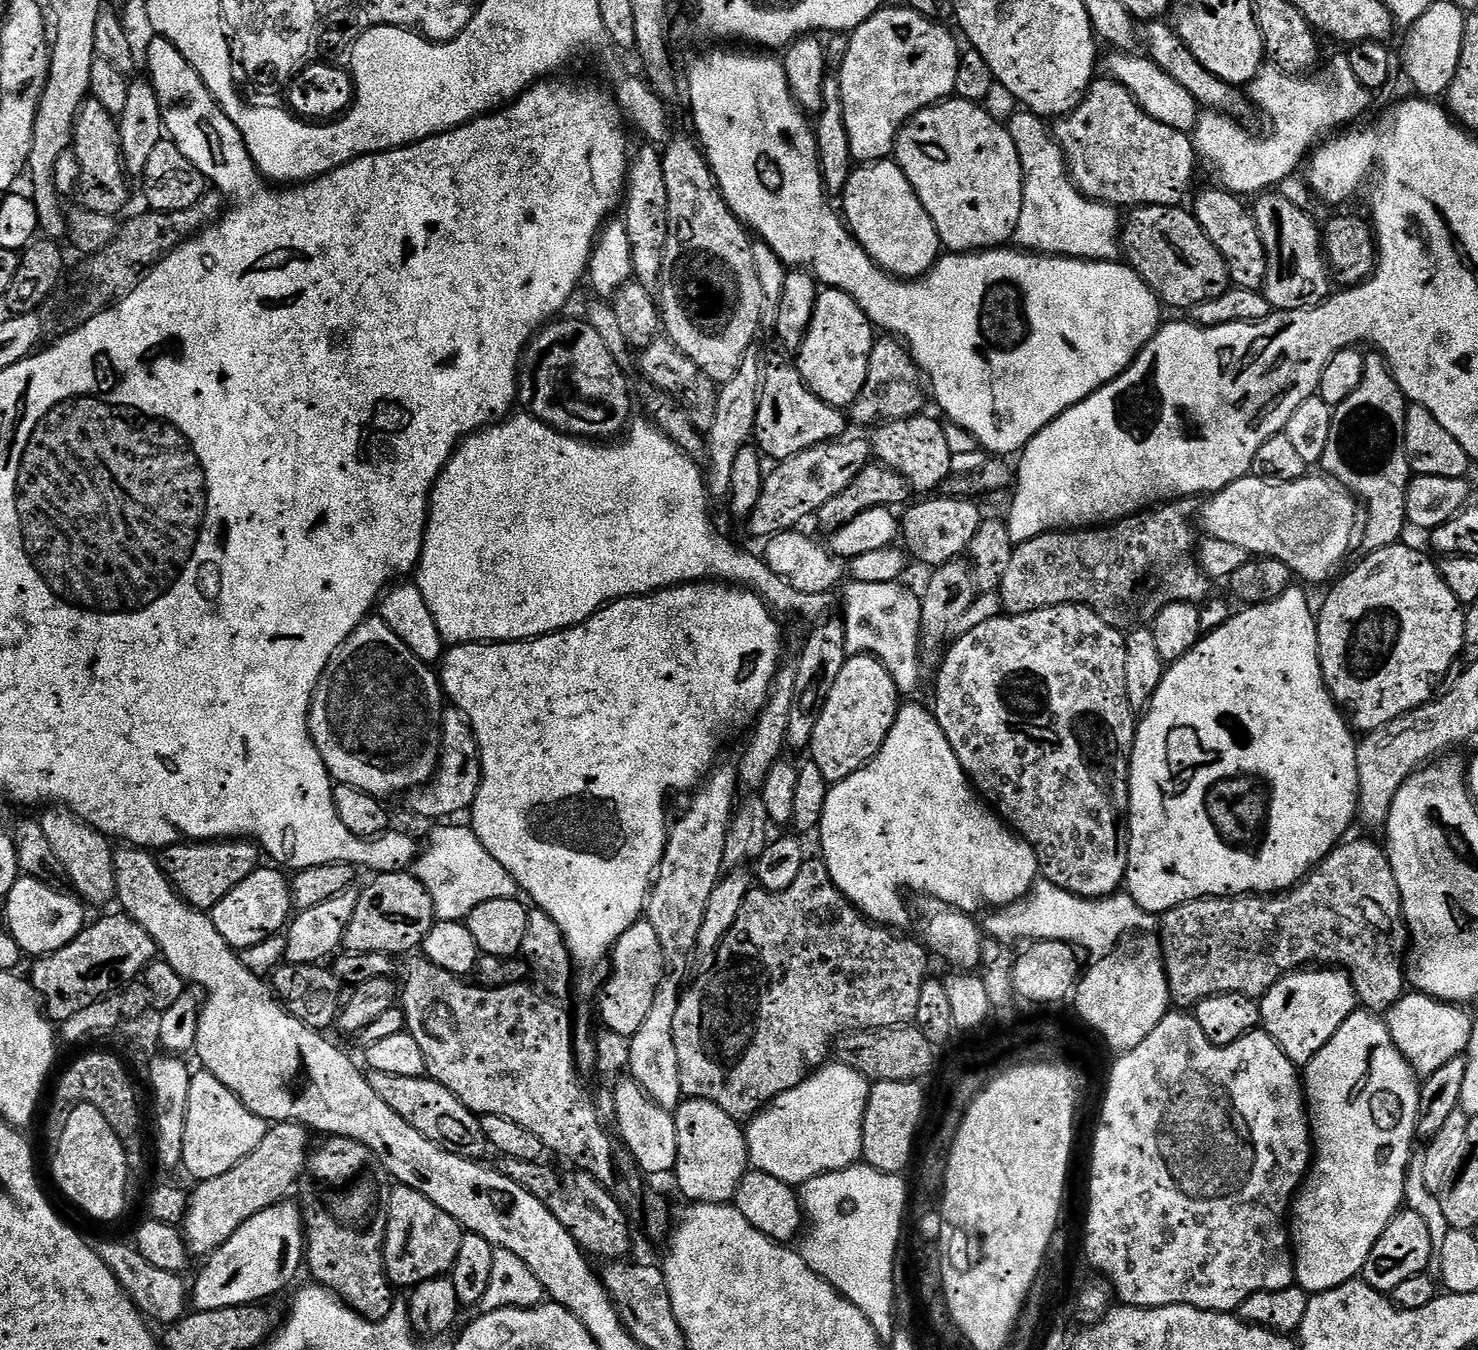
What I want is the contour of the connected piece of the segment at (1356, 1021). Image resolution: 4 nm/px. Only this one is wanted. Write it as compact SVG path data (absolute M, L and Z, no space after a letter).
M1357 1010L1352 1013L1346 1022L1314 1054L1314 1058L1302 1072L1302 1087L1304 1089L1304 1099L1308 1109L1308 1123L1312 1129L1312 1142L1314 1145L1314 1155L1310 1165L1310 1171L1303 1184L1300 1185L1294 1203L1290 1209L1290 1243L1294 1249L1294 1263L1296 1265L1296 1284L1309 1294L1334 1290L1334 1286L1342 1286L1346 1282L1357 1279L1363 1273L1366 1262L1370 1258L1370 1250L1382 1238L1386 1226L1401 1211L1404 1200L1404 1183L1408 1180L1408 1163L1412 1160L1412 1143L1418 1140L1416 1123L1420 1117L1420 1086L1416 1071L1402 1058L1398 1046L1390 1038L1390 1030L1387 1023L1379 1015L1368 1010Z

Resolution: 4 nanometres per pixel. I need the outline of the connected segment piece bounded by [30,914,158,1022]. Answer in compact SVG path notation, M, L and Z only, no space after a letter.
M104 916L84 927L66 946L39 957L32 968L32 991L42 1001L53 1022L63 1022L78 1014L80 1008L109 995L111 988L135 981L158 956L154 938L128 916Z

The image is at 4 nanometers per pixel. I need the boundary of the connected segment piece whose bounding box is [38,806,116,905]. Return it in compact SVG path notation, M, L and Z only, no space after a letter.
M52 806L41 812L44 813L39 814L38 821L42 831L46 834L55 857L62 862L66 880L76 887L75 895L89 905L104 904L108 899L111 901L116 894L116 883L112 862L114 848L109 837L103 836L97 828L91 828L63 807Z

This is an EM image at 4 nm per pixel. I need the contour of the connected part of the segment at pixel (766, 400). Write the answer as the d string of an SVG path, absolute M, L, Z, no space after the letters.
M776 362L765 367L753 431L755 443L765 457L786 461L817 444L837 441L847 433L846 424L847 415L819 399L802 381L793 363Z

